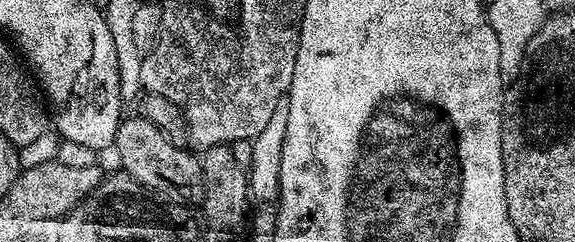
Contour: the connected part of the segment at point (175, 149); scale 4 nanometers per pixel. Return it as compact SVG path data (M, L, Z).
M132 114L129 120L128 117L121 119L116 131L115 152L120 159L119 167L157 197L185 206L196 206L203 201L204 175L200 160L192 157L193 153L187 147L173 144L158 126L146 122L140 115Z

